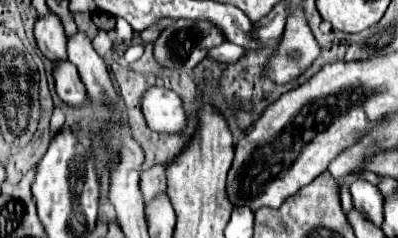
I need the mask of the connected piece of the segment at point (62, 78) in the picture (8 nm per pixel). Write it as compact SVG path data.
M56 64L54 68L54 80L56 80L56 90L62 102L66 102L72 108L82 108L86 102L86 88L74 68L74 64Z

